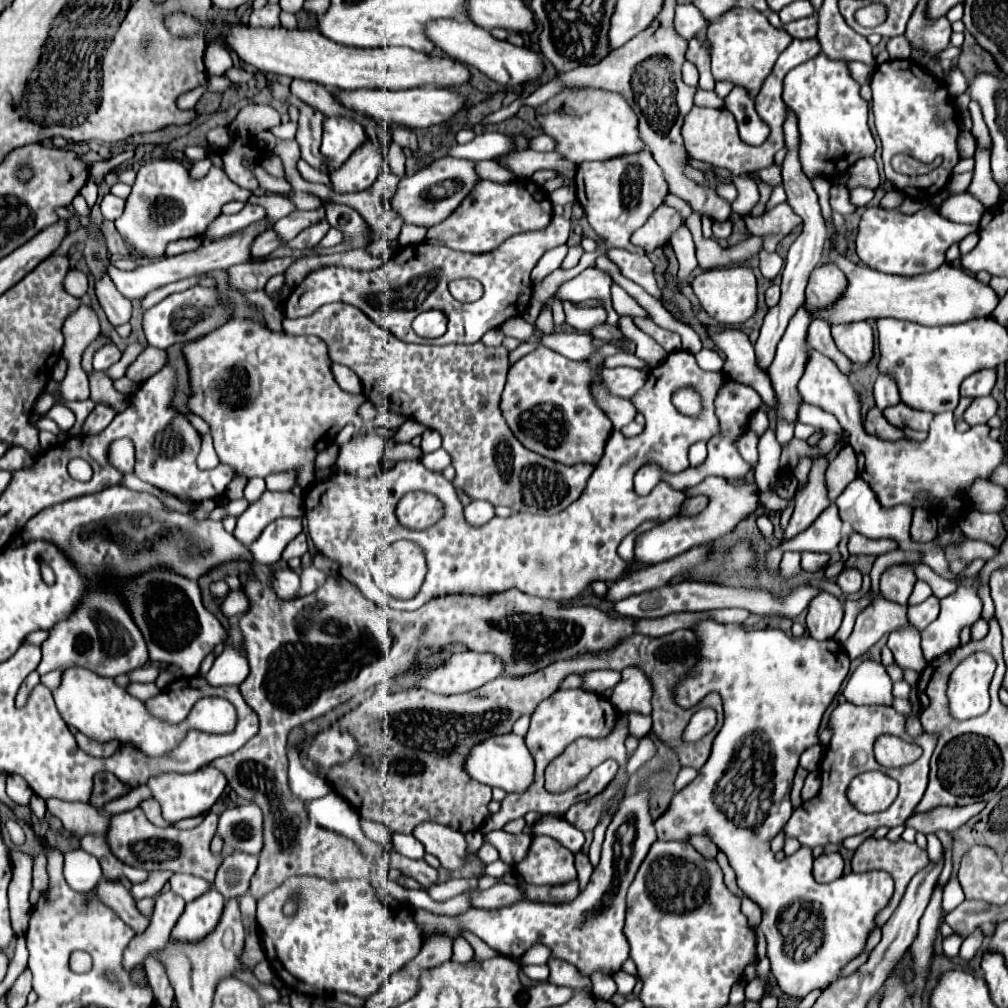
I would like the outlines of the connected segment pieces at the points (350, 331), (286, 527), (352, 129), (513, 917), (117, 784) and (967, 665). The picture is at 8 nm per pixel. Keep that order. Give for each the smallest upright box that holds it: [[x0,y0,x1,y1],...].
[[282,304,594,512],[250,518,302,564],[322,118,366,174],[412,790,656,976],[89,772,132,810],[948,652,996,722]]

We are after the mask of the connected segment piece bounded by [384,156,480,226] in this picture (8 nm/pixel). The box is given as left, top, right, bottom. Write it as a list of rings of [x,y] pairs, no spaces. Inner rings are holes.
[[[446,156],[446,162],[434,162],[432,166],[418,170],[414,176],[402,178],[392,198],[386,198],[384,204],[386,208],[392,206],[392,210],[398,212],[406,224],[432,226],[434,222],[442,222],[442,218],[448,218],[448,214],[454,212],[454,208],[462,202],[462,198],[466,198],[466,194],[470,194],[478,180],[480,178],[474,172],[474,162]]]

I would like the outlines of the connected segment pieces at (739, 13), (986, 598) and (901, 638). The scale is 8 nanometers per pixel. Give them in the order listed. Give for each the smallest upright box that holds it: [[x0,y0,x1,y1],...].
[[706,6,792,98],[980,586,995,622],[888,626,926,670]]

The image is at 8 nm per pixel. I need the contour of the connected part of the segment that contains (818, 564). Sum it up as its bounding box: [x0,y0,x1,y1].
[802,552,830,572]

